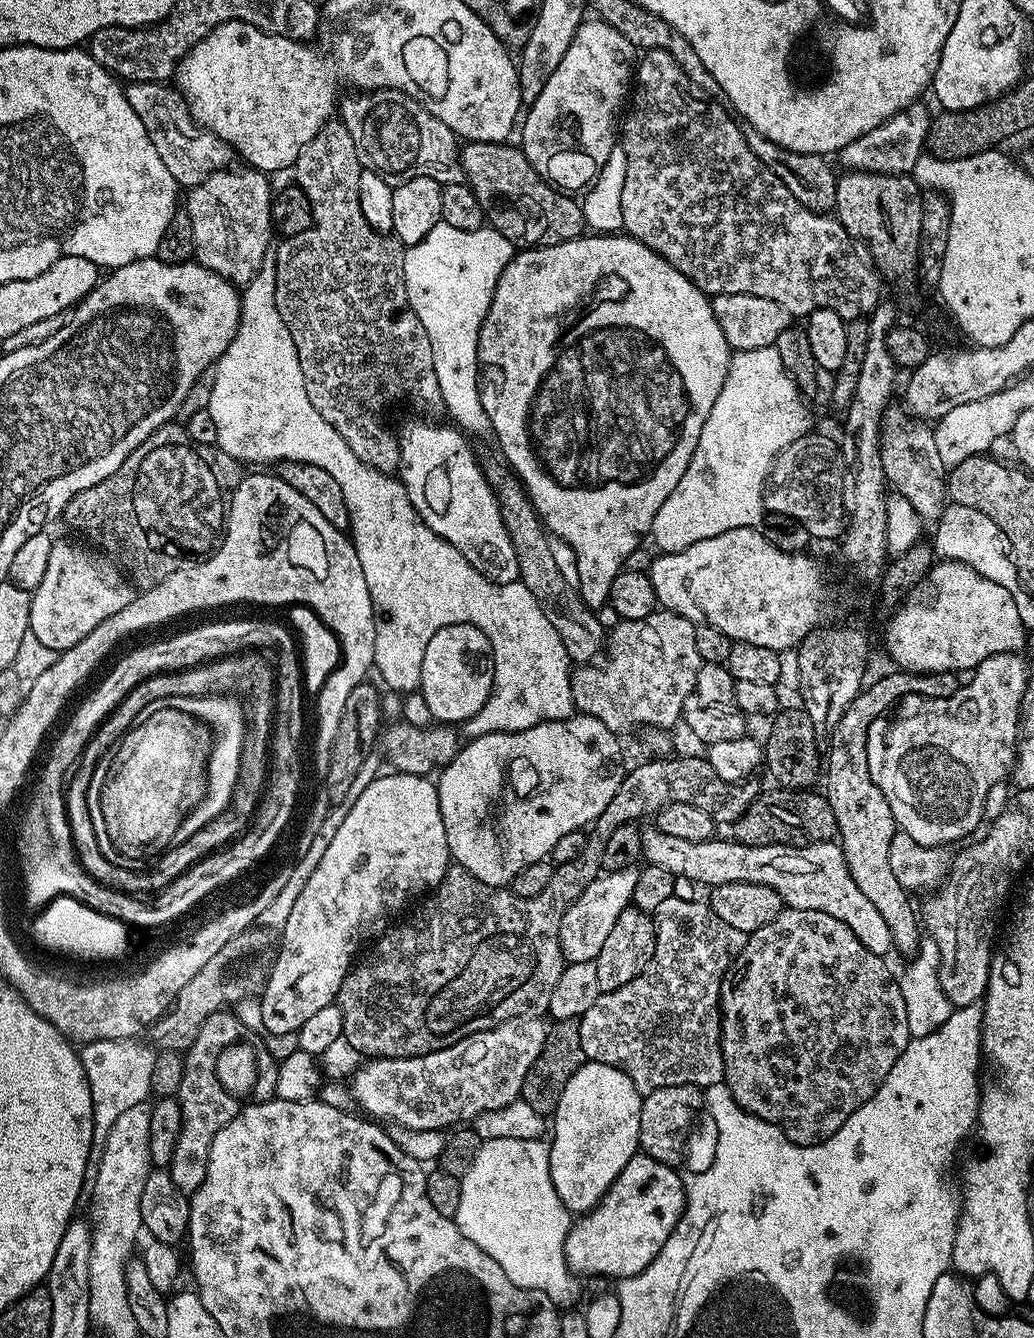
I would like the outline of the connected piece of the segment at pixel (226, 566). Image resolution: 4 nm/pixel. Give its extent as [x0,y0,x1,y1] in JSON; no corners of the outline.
[156,475,376,643]

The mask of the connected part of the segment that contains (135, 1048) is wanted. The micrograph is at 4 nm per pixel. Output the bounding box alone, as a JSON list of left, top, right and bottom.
[79,1039,156,1170]

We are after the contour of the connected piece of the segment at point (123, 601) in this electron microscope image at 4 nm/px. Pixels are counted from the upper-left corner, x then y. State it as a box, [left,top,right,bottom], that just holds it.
[26,539,134,654]

